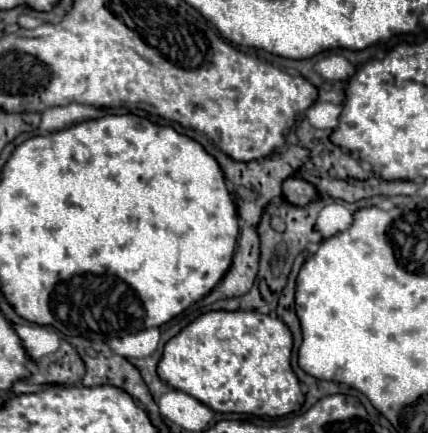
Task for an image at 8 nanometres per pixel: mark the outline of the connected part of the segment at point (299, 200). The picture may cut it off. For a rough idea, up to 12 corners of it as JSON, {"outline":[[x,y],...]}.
{"outline":[[303,178],[283,182],[283,196],[293,206],[317,200],[317,190]]}

